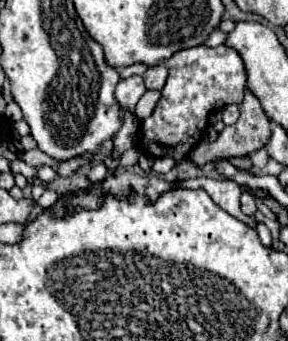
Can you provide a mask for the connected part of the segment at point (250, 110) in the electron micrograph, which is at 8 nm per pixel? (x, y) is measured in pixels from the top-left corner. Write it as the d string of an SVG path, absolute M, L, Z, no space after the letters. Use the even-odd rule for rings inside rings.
M246 91L244 101L240 103L240 119L234 125L224 127L214 143L200 143L192 151L192 159L202 165L218 157L248 157L250 153L262 149L270 135L270 119L266 117L260 101Z

